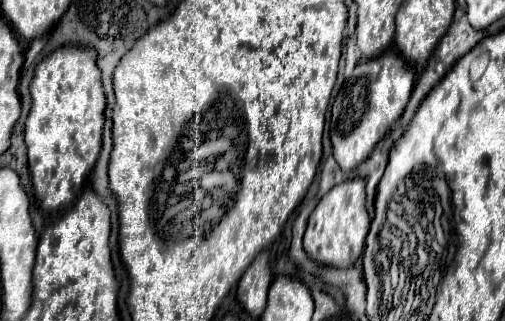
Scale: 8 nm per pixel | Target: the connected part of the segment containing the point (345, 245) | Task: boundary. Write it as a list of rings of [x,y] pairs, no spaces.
[[[353,178],[331,188],[315,206],[303,238],[305,252],[323,266],[345,268],[359,260],[369,232],[369,214],[365,210],[365,180]]]

